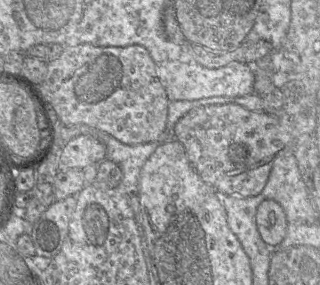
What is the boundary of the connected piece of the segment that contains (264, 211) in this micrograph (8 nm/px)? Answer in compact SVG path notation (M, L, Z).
M263 200L256 211L256 225L263 241L269 246L277 246L287 233L284 209L275 200Z

